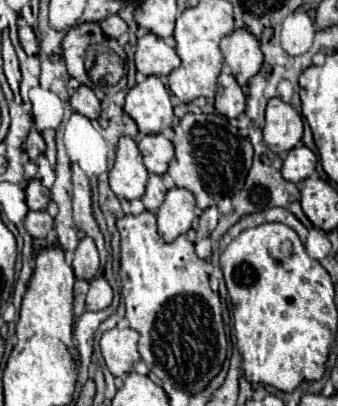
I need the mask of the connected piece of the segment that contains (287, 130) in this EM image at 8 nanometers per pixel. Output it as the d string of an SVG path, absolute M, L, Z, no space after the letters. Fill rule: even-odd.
M280 98L266 106L266 136L264 142L272 152L288 152L302 140L302 116Z

